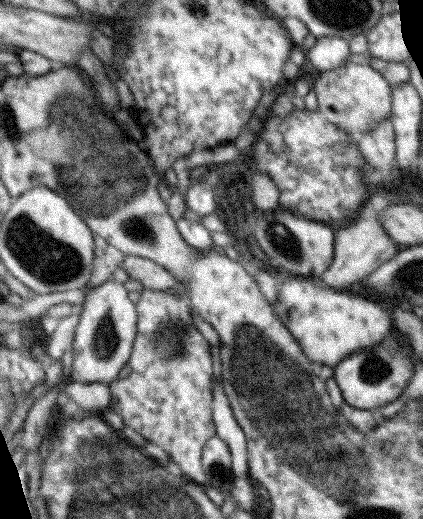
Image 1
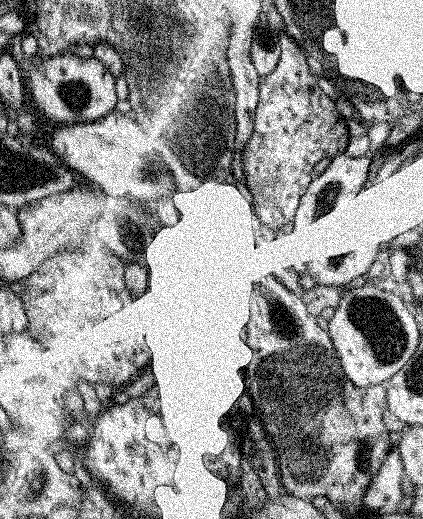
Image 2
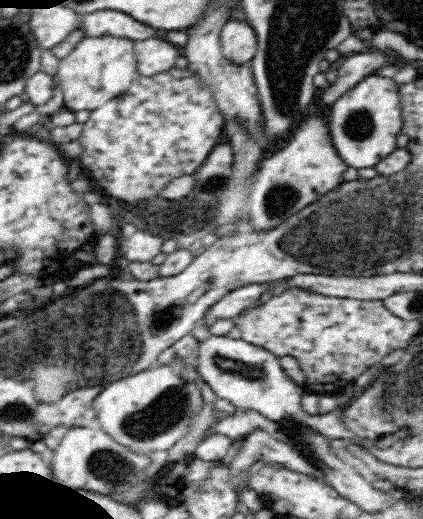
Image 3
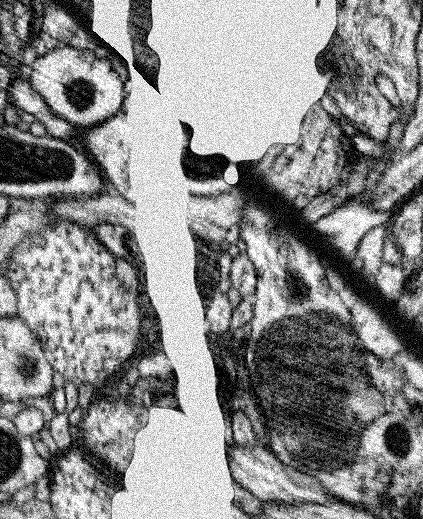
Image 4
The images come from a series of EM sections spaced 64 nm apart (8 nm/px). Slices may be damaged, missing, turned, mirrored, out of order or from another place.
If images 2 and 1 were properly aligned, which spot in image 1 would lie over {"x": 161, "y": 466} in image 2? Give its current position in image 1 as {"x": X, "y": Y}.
{"x": 204, "y": 48}

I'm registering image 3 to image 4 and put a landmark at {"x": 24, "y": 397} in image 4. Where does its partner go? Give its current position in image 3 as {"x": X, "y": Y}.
{"x": 61, "y": 80}

